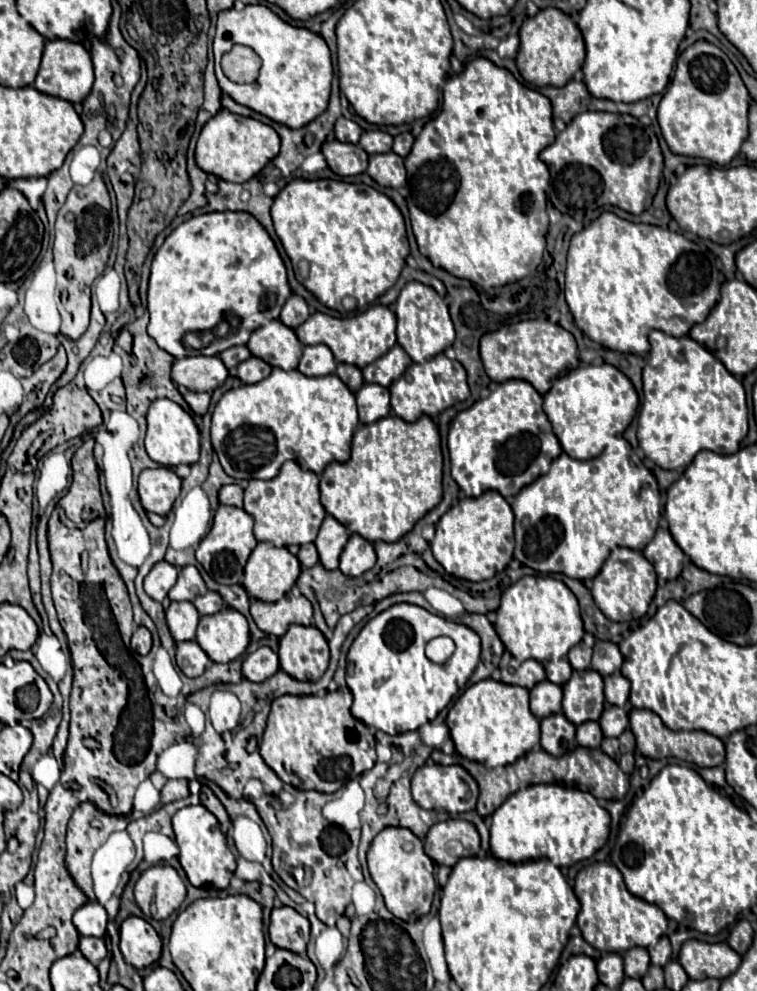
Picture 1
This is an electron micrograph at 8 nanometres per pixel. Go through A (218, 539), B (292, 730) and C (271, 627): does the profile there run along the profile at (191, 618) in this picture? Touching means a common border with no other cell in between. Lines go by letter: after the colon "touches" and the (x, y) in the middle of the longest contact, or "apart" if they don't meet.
A: apart
B: apart
C: apart

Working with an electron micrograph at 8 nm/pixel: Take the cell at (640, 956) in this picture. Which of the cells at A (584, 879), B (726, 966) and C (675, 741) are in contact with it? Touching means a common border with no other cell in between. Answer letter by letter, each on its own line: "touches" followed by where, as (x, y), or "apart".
A: touches (632, 948)
B: apart
C: apart

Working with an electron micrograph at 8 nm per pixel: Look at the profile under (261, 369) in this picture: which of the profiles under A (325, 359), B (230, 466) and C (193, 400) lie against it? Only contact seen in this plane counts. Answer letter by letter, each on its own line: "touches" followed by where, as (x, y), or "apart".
A: apart
B: touches (258, 380)
C: apart

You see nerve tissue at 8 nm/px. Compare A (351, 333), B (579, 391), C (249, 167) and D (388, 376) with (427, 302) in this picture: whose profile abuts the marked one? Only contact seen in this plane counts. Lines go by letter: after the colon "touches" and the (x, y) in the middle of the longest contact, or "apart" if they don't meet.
A: touches (396, 325)
B: apart
C: apart
D: touches (405, 351)

